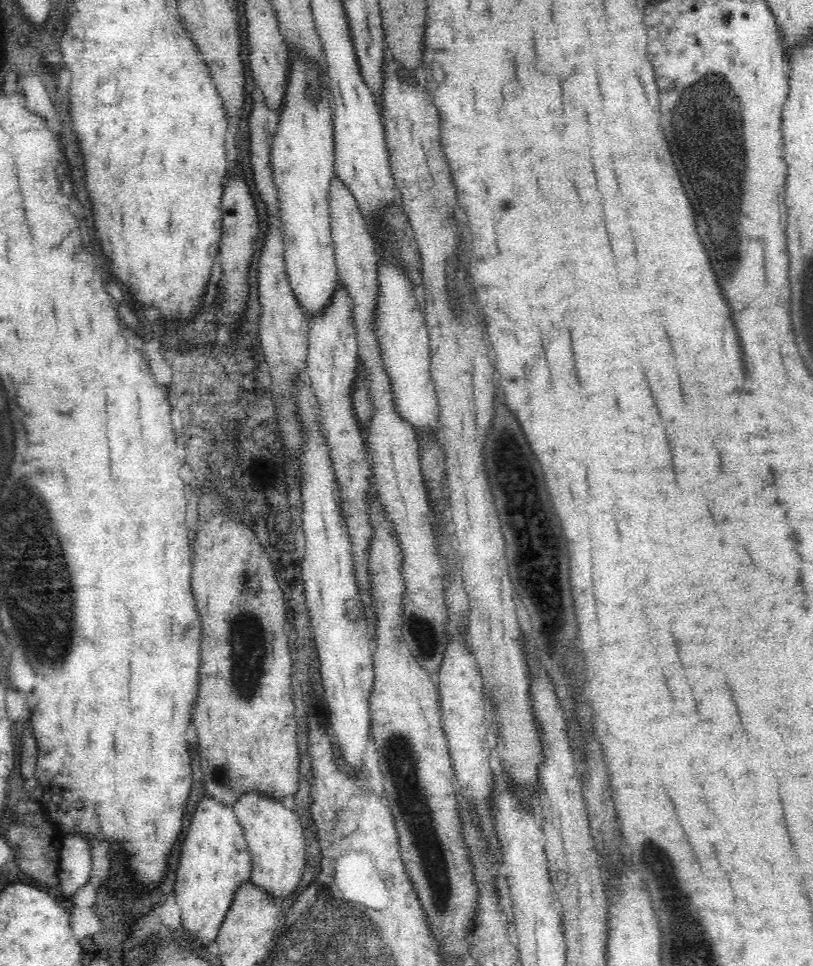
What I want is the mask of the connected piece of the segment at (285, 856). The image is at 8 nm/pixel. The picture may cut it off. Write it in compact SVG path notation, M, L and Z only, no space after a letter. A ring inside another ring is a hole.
M244 791L233 802L233 811L237 816L243 835L247 842L252 861L250 881L270 895L284 898L291 894L300 878L304 868L304 833L298 815L284 806L280 799L264 793L264 791Z

